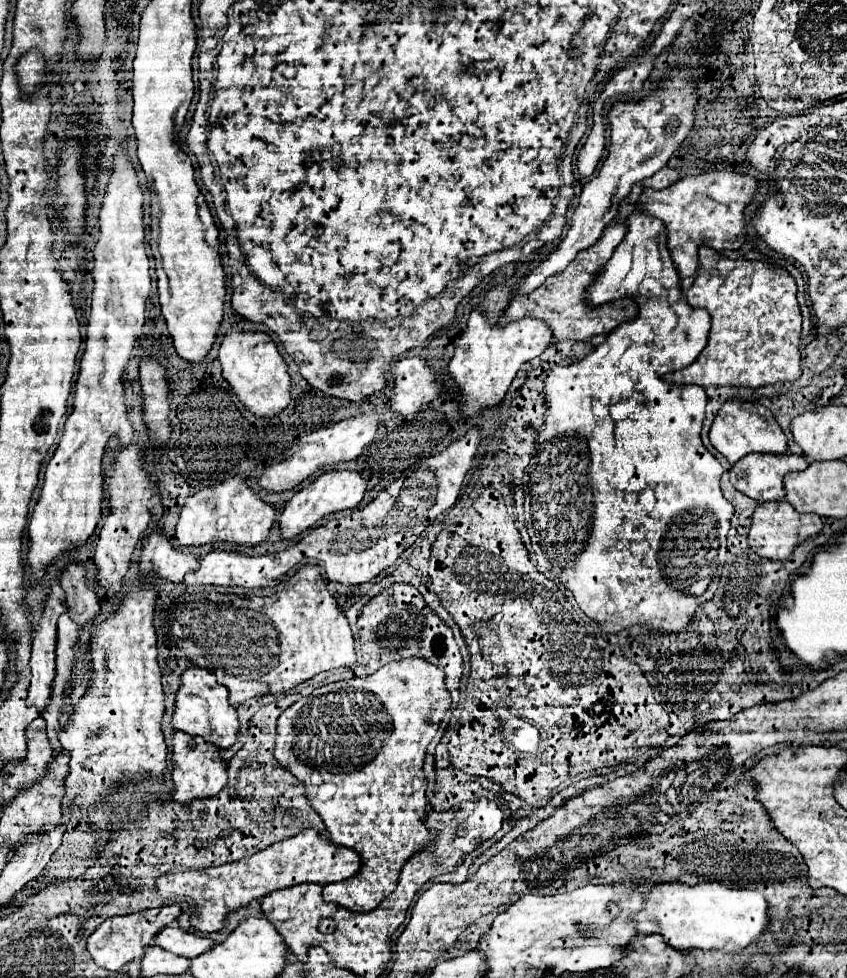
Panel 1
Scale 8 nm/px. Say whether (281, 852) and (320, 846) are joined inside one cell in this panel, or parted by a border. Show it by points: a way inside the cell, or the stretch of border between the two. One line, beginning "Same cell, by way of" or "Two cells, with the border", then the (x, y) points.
Same cell, by way of (311, 838)

